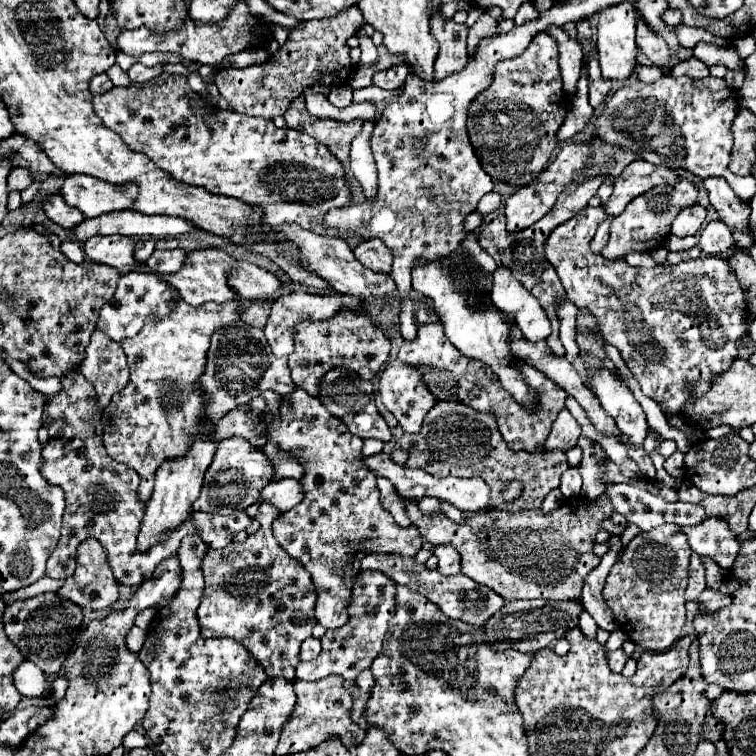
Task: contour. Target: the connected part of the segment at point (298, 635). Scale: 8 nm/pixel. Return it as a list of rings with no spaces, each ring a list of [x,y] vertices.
[[[260,505],[255,519],[261,524],[260,531],[250,535],[244,543],[230,543],[224,549],[208,547],[202,559],[202,575],[206,579],[204,597],[198,607],[198,623],[202,637],[230,637],[242,643],[250,657],[266,669],[268,677],[282,677],[286,681],[296,681],[296,665],[300,663],[300,645],[306,637],[312,635],[316,625],[314,617],[314,601],[316,589],[308,571],[300,565],[300,561],[288,557],[288,553],[276,543],[272,537],[272,521],[280,515],[272,505]]]

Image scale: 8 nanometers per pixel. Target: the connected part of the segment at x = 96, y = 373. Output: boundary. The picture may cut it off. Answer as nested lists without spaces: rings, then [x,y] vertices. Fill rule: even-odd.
[[[94,331],[90,345],[86,347],[86,357],[80,365],[80,373],[94,385],[96,407],[104,411],[112,395],[128,383],[126,355],[116,341],[110,341],[108,335]]]

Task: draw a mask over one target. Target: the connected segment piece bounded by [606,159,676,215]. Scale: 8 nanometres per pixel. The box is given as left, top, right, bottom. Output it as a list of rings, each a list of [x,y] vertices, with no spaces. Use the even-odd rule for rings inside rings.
[[[644,159],[632,161],[632,165],[628,165],[616,179],[612,197],[606,203],[606,213],[620,215],[634,197],[650,191],[656,185],[664,185],[672,181],[676,181],[676,175],[672,169],[664,165],[652,165]]]

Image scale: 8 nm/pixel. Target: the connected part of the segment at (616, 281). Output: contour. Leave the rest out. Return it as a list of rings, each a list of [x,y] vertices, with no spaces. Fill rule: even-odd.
[[[588,207],[580,211],[578,217],[572,217],[572,221],[552,231],[552,237],[546,241],[546,257],[554,265],[568,299],[578,309],[588,311],[598,323],[604,341],[620,351],[634,379],[640,383],[642,393],[654,399],[666,417],[676,417],[688,403],[702,397],[702,389],[710,387],[714,375],[724,373],[736,359],[738,345],[752,323],[746,291],[736,281],[728,257],[720,255],[708,255],[704,259],[698,257],[678,265],[656,265],[652,269],[630,267],[626,261],[608,261],[602,255],[594,255],[590,251],[590,241],[604,219],[606,213],[602,207]],[[686,381],[694,385],[694,393],[688,389]]]

